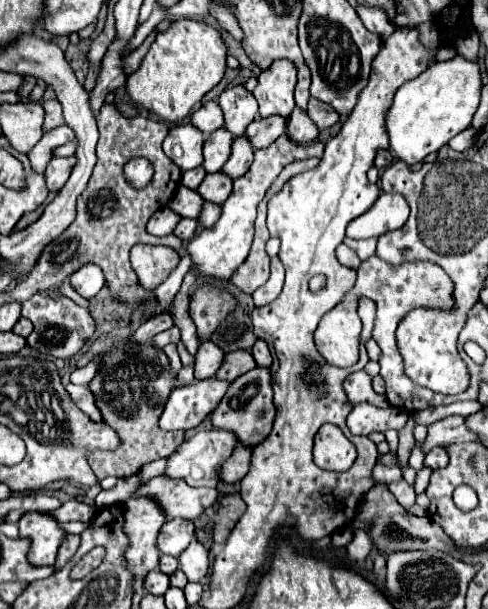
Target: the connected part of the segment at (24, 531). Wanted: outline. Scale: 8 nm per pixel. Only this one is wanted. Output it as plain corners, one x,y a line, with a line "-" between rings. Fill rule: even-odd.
26,513
18,521
20,539
30,539
28,549
28,561
34,567
54,565
58,547
64,539
64,531
58,527
58,523
50,515
42,513

